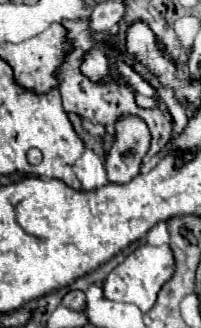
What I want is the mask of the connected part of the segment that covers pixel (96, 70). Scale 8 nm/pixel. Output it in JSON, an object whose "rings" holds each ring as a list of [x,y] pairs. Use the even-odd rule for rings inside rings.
{"rings":[[[94,49],[92,53],[86,55],[84,63],[82,63],[82,73],[88,75],[92,81],[98,81],[100,77],[104,77],[106,73],[112,73],[108,69],[108,59],[106,59],[106,53],[100,51],[100,49]]]}

